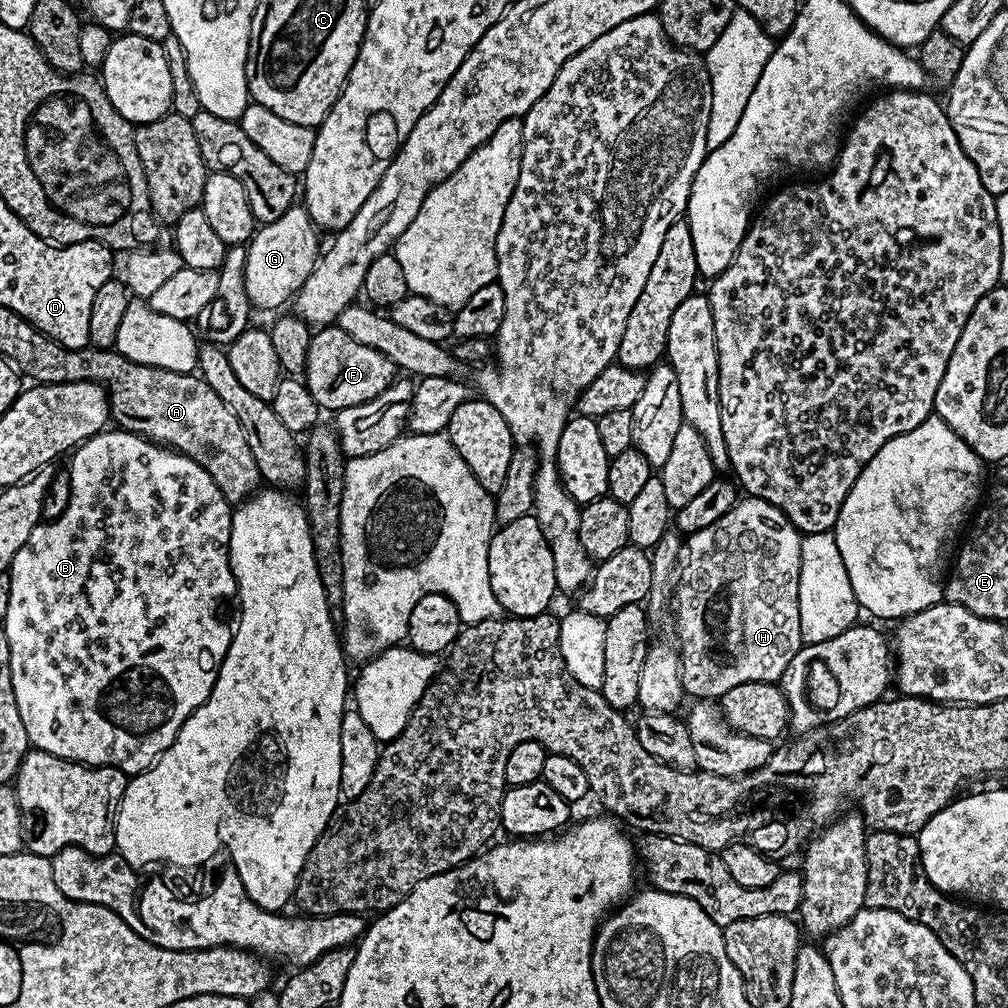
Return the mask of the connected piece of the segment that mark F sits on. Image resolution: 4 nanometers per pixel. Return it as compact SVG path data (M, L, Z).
M320 326L313 331L308 357L304 360L302 379L321 410L328 411L329 408L329 413L335 414L346 406L370 402L370 398L378 398L382 390L391 386L397 376L396 364L386 354L355 341L342 328Z

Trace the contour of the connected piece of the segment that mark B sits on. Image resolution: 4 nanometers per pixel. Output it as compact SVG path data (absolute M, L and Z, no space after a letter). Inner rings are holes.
M103 430L96 436L90 437L71 453L72 465L67 469L70 474L70 506L62 510L62 514L57 520L41 522L34 530L30 530L30 538L26 538L26 546L18 550L12 559L12 567L8 569L7 575L10 578L10 602L6 606L6 614L2 617L2 630L8 639L10 646L10 682L14 686L14 702L18 702L18 714L22 717L22 726L26 726L29 745L35 751L54 754L63 760L73 760L76 764L91 764L93 766L107 766L109 768L120 768L126 774L144 772L147 768L159 760L160 756L174 742L178 730L206 702L210 690L214 690L214 682L220 673L222 662L228 653L228 647L232 641L233 629L224 625L224 620L220 617L220 603L237 595L238 589L236 579L232 573L232 567L228 561L228 543L230 542L230 530L232 529L233 505L218 490L214 478L198 462L194 462L188 456L182 455L180 451L173 450L162 444L154 444L150 440L145 440L138 432L125 432L123 430Z

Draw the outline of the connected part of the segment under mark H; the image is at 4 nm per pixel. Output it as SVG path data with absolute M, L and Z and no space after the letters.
M745 495L714 526L691 533L674 576L674 608L680 653L680 677L692 698L719 698L742 682L776 682L802 646L798 614L798 578L802 534L770 502Z

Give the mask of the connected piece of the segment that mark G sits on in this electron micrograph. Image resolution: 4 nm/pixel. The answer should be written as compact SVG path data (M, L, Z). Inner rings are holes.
M295 204L274 222L261 225L253 233L246 250L246 294L255 309L272 310L288 303L312 273L319 257L319 231L303 205Z

